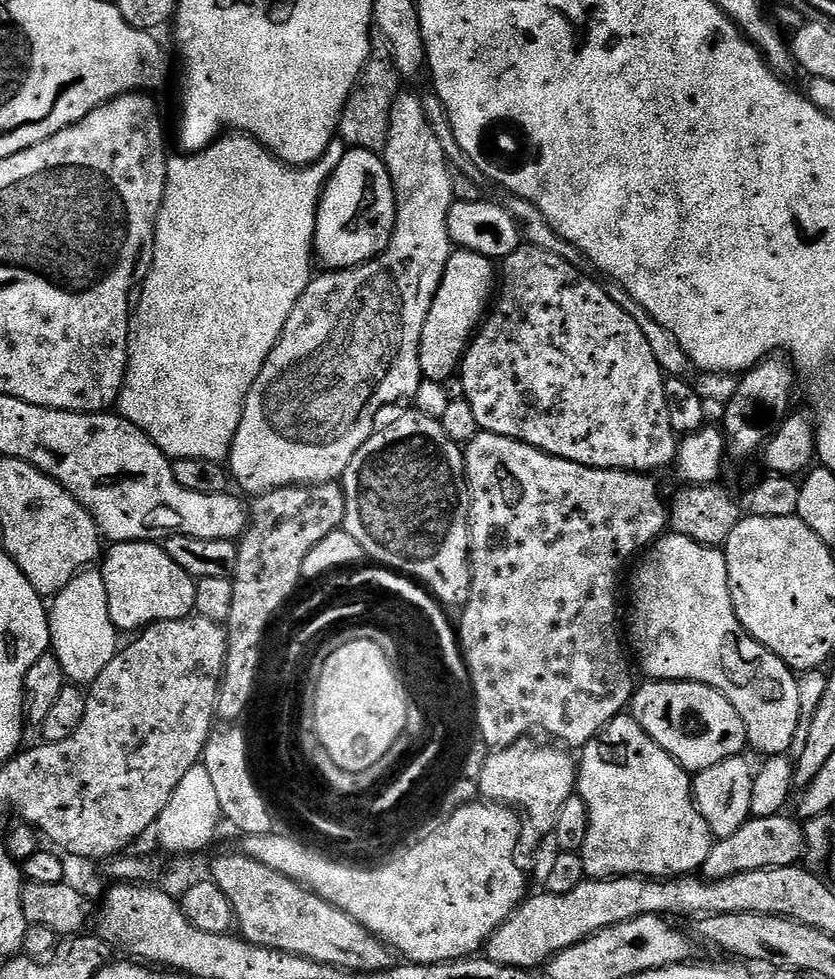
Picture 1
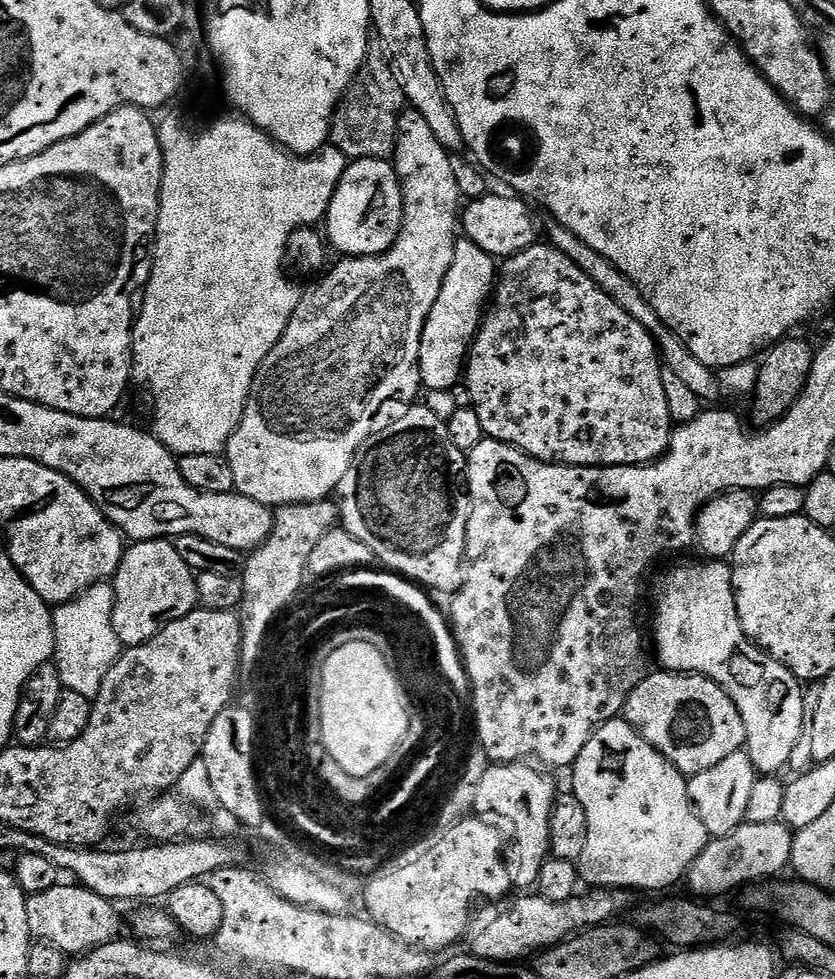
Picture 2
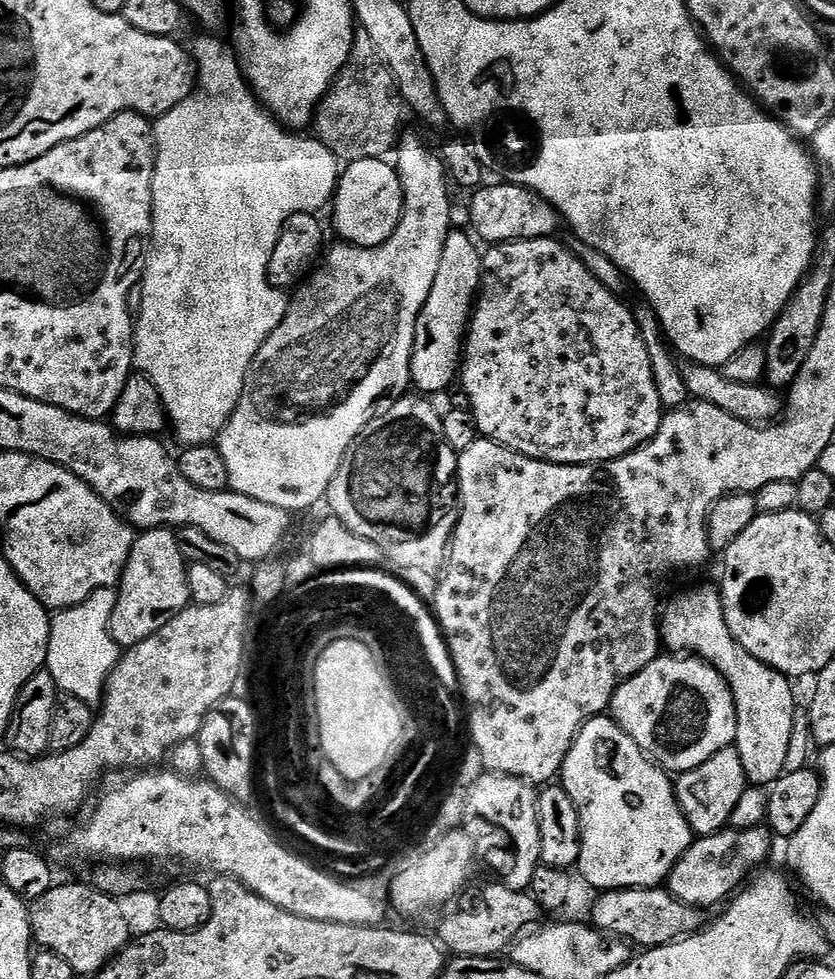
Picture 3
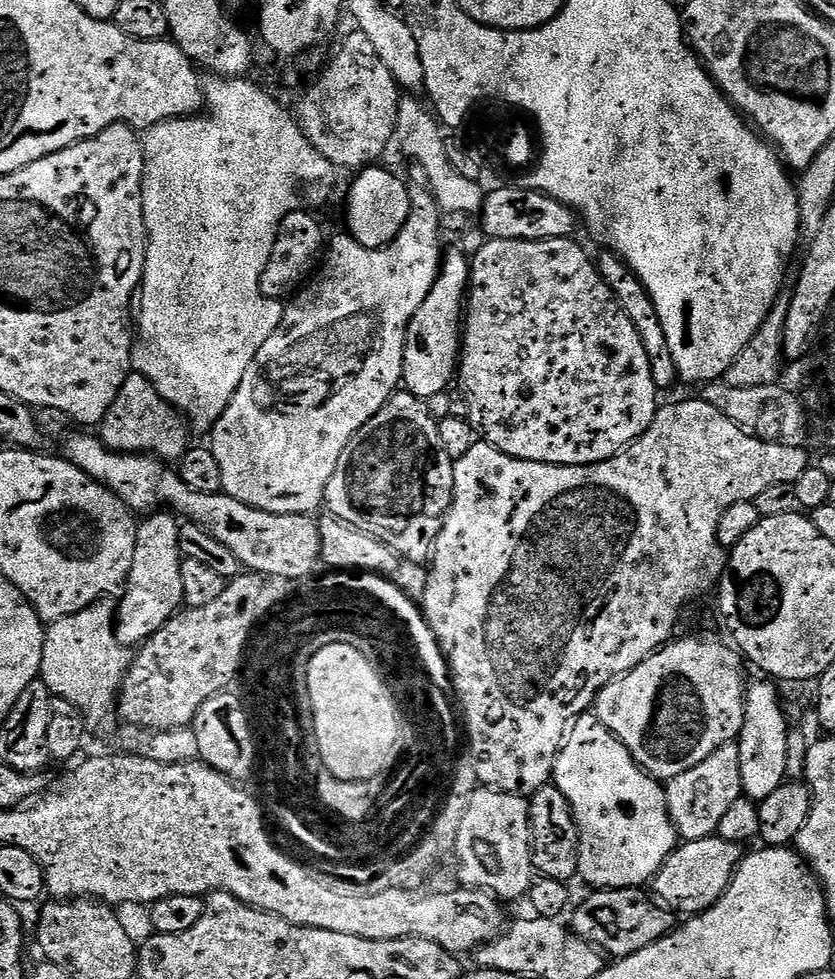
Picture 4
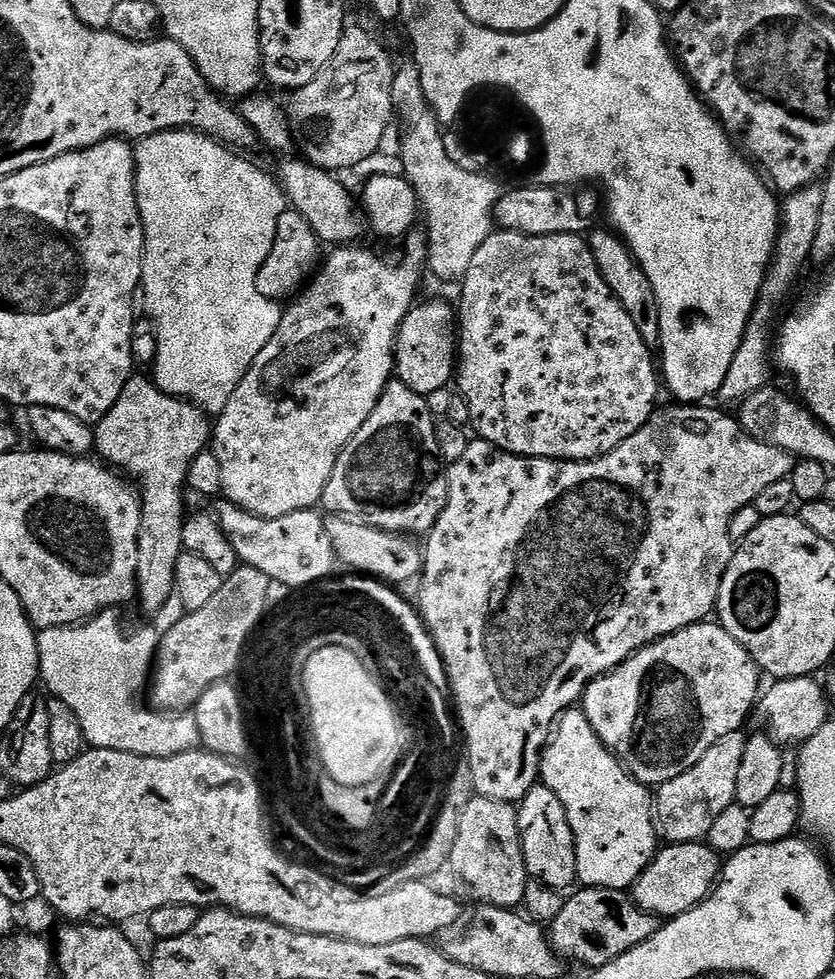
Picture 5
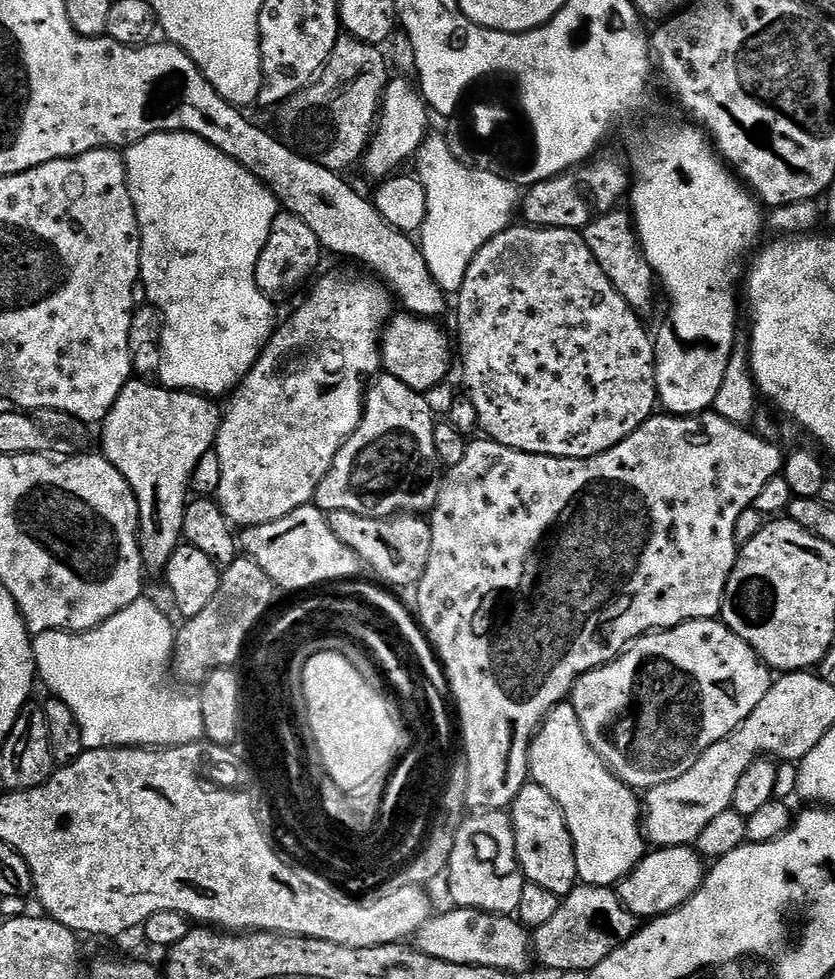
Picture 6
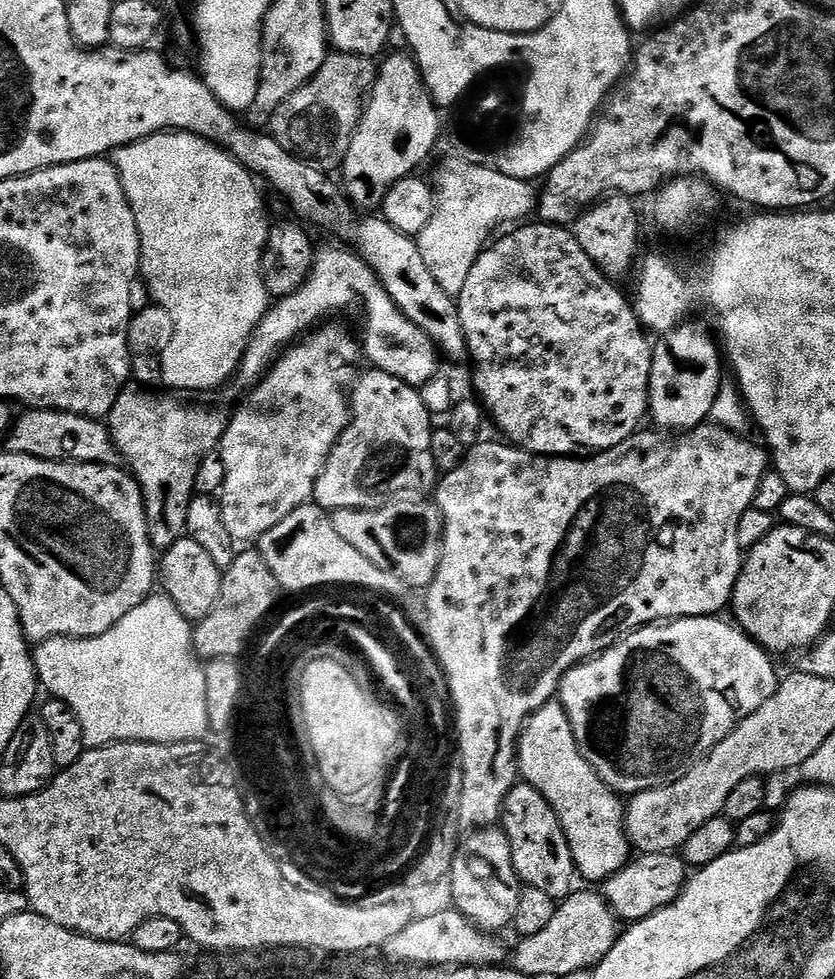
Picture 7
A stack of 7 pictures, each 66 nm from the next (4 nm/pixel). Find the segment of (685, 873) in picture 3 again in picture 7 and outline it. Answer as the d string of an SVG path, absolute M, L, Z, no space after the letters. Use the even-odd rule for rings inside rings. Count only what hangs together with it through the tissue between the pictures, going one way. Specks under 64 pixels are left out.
M676 852L662 854L640 854L629 859L628 864L618 874L603 881L602 895L612 911L624 922L644 920L650 914L662 910L667 904L676 901L686 883L686 865Z

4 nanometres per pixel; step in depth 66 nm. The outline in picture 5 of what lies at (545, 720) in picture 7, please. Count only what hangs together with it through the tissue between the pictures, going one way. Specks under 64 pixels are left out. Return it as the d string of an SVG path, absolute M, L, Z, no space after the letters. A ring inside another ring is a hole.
M583 707L567 708L560 716L554 728L554 735L549 739L548 743L545 744L544 755L540 758L540 780L542 781L543 787L554 790L554 794L558 794L558 800L562 802L562 806L566 806L566 816L570 818L570 826L574 830L574 838L576 839L577 881L585 888L631 889L636 879L651 866L658 851L658 843L656 844L656 836L658 840L658 821L654 815L654 796L650 791L649 785L642 783L641 780L637 780L622 763L621 757L612 752L611 749L602 742L602 738L598 738L594 726L590 726L590 722L586 718Z

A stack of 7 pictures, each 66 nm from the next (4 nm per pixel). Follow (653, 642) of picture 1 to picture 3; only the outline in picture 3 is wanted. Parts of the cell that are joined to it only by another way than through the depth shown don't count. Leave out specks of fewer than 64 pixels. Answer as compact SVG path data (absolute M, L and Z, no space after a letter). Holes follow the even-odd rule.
M704 584L701 588L688 588L681 596L672 600L672 605L662 612L660 635L663 643L668 644L673 653L695 654L699 659L707 660L724 675L730 686L736 703L736 742L734 747L740 752L744 773L752 786L771 786L784 775L788 766L788 755L794 746L792 731L796 728L796 696L792 693L793 681L778 670L766 666L754 658L734 638L724 613L724 602L720 597L719 587Z

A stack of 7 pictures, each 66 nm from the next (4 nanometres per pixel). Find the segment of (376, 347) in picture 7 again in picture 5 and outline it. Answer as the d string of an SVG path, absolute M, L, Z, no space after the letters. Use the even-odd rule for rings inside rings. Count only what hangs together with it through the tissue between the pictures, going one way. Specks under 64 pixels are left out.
M444 304L440 308L440 320L415 320L402 322L396 339L396 370L399 383L427 398L434 390L442 390L453 383L458 368L458 312Z

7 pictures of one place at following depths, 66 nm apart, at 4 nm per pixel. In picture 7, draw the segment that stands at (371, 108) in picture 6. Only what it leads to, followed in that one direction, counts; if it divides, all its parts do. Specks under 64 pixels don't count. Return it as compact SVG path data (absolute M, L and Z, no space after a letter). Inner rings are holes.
M333 51L322 70L274 110L270 134L295 156L303 156L325 169L343 165L352 135L364 115L366 97L376 83L377 71L377 65L369 57Z

